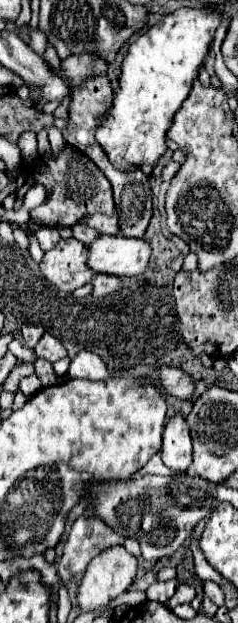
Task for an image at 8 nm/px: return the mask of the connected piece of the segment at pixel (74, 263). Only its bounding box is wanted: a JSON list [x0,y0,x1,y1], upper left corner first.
[39,239,93,293]

